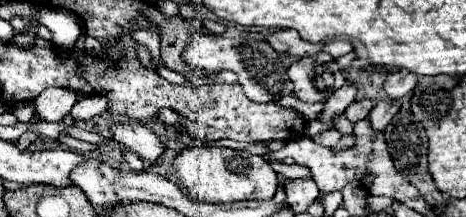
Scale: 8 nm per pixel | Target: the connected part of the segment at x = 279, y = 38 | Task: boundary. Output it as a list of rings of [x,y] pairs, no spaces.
[[[276,29],[264,35],[264,41],[276,49],[276,51],[286,51],[294,57],[308,57],[314,55],[322,49],[322,45],[312,45],[300,39],[300,35],[294,29]]]

